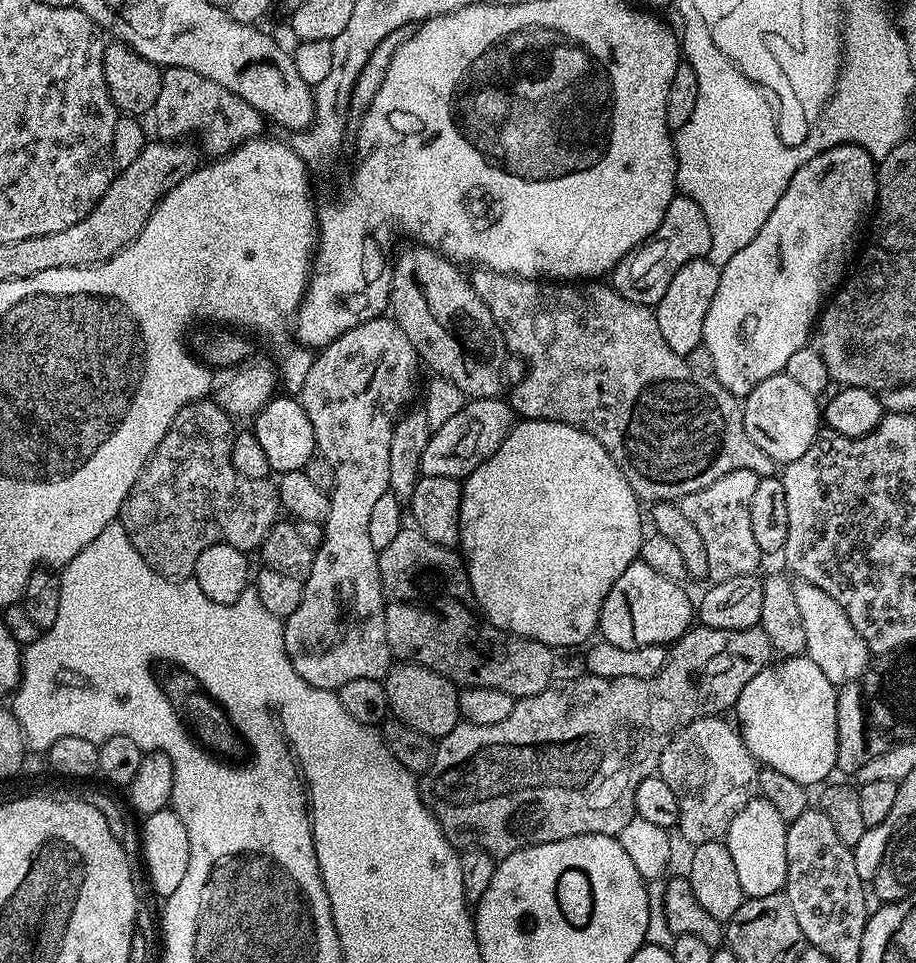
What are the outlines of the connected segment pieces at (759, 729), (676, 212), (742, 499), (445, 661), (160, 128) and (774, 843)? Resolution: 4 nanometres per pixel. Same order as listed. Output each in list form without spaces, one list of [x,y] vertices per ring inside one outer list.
[[[806,654],[790,656],[779,662],[769,664],[758,674],[754,674],[750,682],[746,682],[734,709],[737,720],[735,723],[742,729],[744,744],[750,750],[750,754],[763,767],[782,770],[786,778],[794,778],[794,782],[805,786],[820,783],[823,785],[829,779],[827,776],[837,771],[837,685],[832,684],[830,678],[826,678],[826,674],[822,674],[822,670],[818,670],[818,666],[814,666],[814,662]]]
[[[678,194],[670,202],[655,237],[627,252],[616,263],[610,273],[610,286],[622,294],[622,298],[630,298],[630,302],[655,306],[662,294],[666,294],[674,274],[678,274],[686,262],[707,257],[711,241],[710,226],[706,223],[706,214],[702,214],[702,206],[688,196]]]
[[[730,470],[730,474],[722,474],[718,482],[710,482],[710,486],[694,490],[694,494],[686,494],[678,501],[682,514],[686,514],[698,534],[702,534],[702,546],[706,546],[710,565],[707,579],[712,584],[726,582],[726,578],[750,576],[757,571],[762,554],[750,523],[750,498],[754,498],[759,481],[760,477],[750,470]]]
[[[405,526],[390,546],[379,549],[378,555],[380,585],[384,588],[386,638],[397,661],[432,668],[457,686],[486,686],[490,690],[506,690],[506,694],[517,698],[538,694],[553,683],[553,649],[537,640],[527,640],[525,636],[513,636],[484,619],[472,594],[468,570],[459,551],[438,546],[438,542],[430,542],[430,538],[415,526]]]
[[[164,68],[161,71],[158,102],[154,102],[150,116],[156,119],[156,132],[160,135],[157,137],[164,142],[180,142],[201,132],[212,158],[226,156],[248,140],[257,139],[266,127],[264,117],[250,106],[250,102],[238,98],[238,94],[226,90],[226,86],[202,78],[202,74],[194,74],[189,68]]]
[[[753,798],[746,802],[734,814],[728,827],[726,843],[730,858],[734,858],[734,867],[738,874],[738,883],[747,898],[766,898],[766,894],[783,892],[786,882],[786,834],[788,824],[762,798]]]

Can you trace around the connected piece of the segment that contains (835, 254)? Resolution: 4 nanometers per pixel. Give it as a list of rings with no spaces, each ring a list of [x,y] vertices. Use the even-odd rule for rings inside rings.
[[[839,144],[814,158],[810,158],[810,162],[806,162],[806,166],[802,166],[803,172],[796,176],[796,180],[790,186],[786,186],[782,198],[778,198],[778,206],[774,206],[774,214],[770,214],[770,218],[766,218],[766,223],[762,225],[762,230],[758,230],[758,234],[754,234],[750,246],[742,246],[742,250],[738,250],[738,254],[734,254],[734,258],[730,258],[730,262],[726,262],[720,268],[718,291],[714,294],[714,302],[710,302],[710,310],[706,310],[702,347],[710,350],[710,358],[714,362],[713,377],[732,396],[746,397],[750,394],[750,390],[754,390],[754,386],[758,386],[758,382],[766,382],[766,378],[781,375],[786,361],[793,356],[794,350],[802,350],[809,343],[817,319],[826,303],[826,297],[845,279],[846,273],[849,271],[848,259],[852,256],[852,239],[855,238],[856,231],[859,230],[860,223],[864,220],[864,211],[867,208],[869,211],[875,205],[877,167],[877,161],[872,159],[871,154],[857,144]]]

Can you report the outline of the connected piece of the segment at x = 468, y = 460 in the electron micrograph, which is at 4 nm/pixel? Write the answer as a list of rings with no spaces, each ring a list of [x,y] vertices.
[[[494,396],[481,400],[469,399],[462,410],[454,414],[454,418],[449,418],[443,426],[438,426],[428,437],[426,450],[422,450],[420,459],[421,476],[463,481],[475,468],[482,466],[482,462],[489,460],[498,446],[502,446],[517,420],[518,417],[507,399]]]

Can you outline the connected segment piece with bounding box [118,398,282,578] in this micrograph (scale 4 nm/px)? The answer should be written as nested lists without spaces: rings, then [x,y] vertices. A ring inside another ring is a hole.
[[[205,398],[178,410],[178,418],[170,422],[166,438],[158,442],[148,465],[138,474],[130,494],[120,508],[119,523],[123,524],[134,550],[158,574],[169,578],[192,576],[194,562],[206,546],[229,544],[248,554],[259,549],[269,530],[281,519],[280,494],[271,479],[246,478],[234,470],[232,461],[233,417],[219,404]]]

